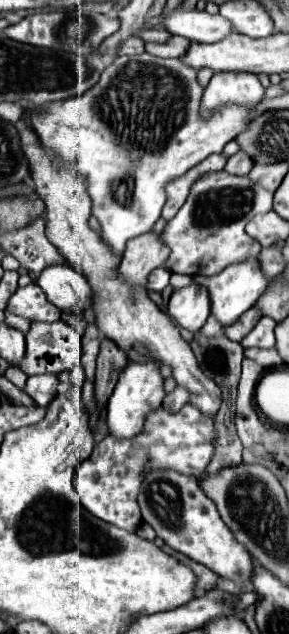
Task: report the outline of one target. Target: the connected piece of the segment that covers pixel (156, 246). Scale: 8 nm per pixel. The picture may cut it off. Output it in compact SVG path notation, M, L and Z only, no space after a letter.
M148 231L144 235L138 235L130 239L126 245L126 251L122 255L120 273L126 277L130 285L146 287L146 277L152 269L162 267L166 263L166 255L170 249L166 243L162 243L160 235L154 231Z

